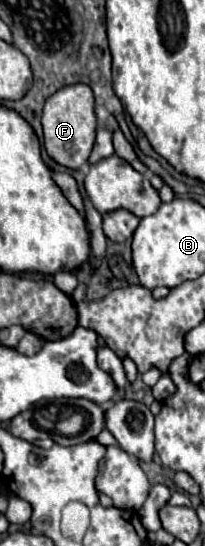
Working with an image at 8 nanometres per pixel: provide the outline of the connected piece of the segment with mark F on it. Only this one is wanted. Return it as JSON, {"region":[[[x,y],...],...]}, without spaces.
{"region":[[[72,84],[52,94],[44,106],[42,128],[44,128],[44,146],[48,156],[54,158],[60,166],[66,166],[70,170],[80,170],[88,162],[94,136],[96,136],[96,114],[94,114],[92,90],[84,84]]]}

